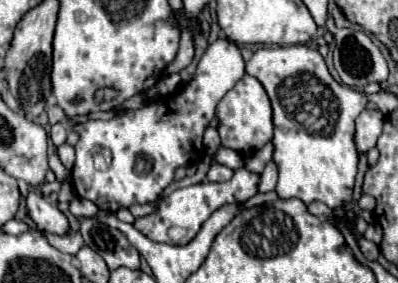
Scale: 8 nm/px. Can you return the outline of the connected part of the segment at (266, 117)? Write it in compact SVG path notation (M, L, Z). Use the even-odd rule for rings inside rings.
M245 74L231 92L217 104L215 118L219 120L219 136L221 136L221 146L231 148L243 156L251 156L257 150L261 150L267 142L273 140L273 110L271 110L271 100L261 86L261 82L249 74Z

